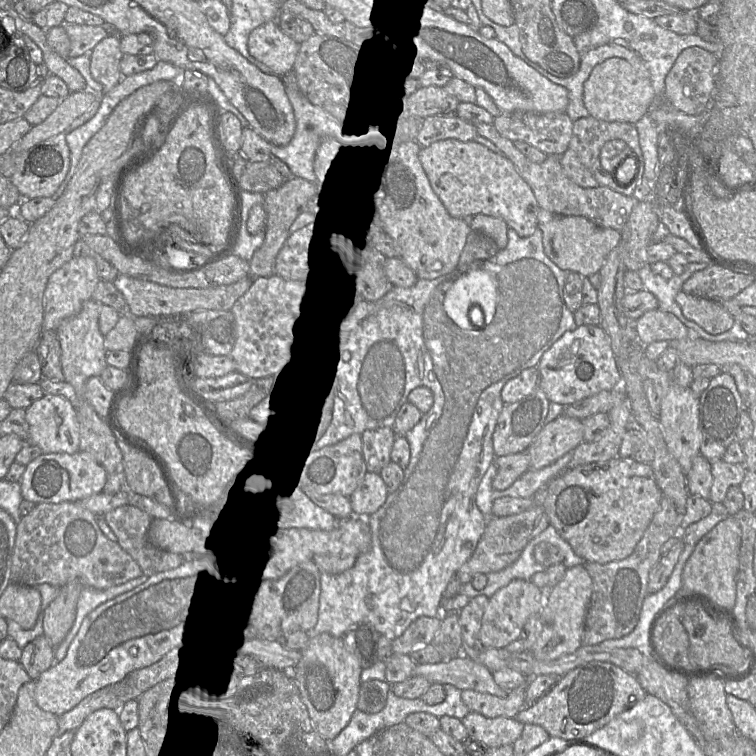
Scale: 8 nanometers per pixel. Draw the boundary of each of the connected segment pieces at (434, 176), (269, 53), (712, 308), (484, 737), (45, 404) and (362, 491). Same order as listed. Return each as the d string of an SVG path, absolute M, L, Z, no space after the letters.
M446 139L421 151L422 167L431 187L447 212L454 218L484 214L501 218L520 237L534 234L538 228L539 205L535 195L503 154L497 154L477 142Z
M274 19L250 33L247 48L253 58L282 77L292 71L300 44L285 34Z
M680 290L676 295L676 302L684 317L712 335L726 332L733 326L734 317L720 301L693 296Z
M472 711L462 719L462 722L466 727L468 737L485 748L513 745L522 734L524 727L524 724L515 717L487 718Z
M52 394L34 401L25 409L25 418L29 425L27 442L39 447L42 453L67 453L79 451L80 430L74 405L68 399Z
M367 472L363 482L350 497L354 514L358 517L370 517L385 504L388 495L381 475Z

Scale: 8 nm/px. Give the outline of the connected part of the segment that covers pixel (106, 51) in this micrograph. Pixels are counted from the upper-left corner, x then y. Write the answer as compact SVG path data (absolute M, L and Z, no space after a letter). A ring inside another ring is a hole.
M108 35L93 48L90 73L102 85L103 91L112 90L122 79L119 71L122 56L120 37L117 35Z

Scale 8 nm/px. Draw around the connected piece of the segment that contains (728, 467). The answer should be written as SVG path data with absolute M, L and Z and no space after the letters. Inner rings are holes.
M723 459L711 461L713 484L710 490L711 503L723 503L727 491L731 486L739 486L746 474L744 464L731 464Z

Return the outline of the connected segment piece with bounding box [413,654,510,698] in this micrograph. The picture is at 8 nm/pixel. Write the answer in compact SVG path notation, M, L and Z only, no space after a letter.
M463 654L437 664L416 665L413 676L423 676L431 684L451 684L461 691L470 689L502 698L510 692L495 683L486 666Z

